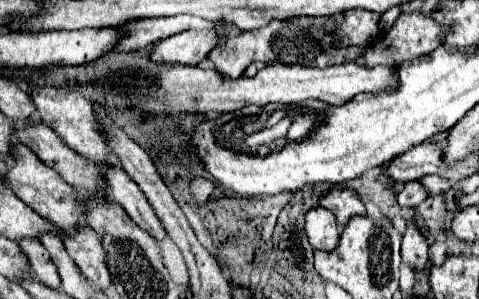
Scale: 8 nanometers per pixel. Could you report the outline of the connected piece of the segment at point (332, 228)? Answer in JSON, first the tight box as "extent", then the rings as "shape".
{"extent":[305,207,339,251],"shape":[[[313,207],[305,213],[305,235],[313,249],[331,251],[339,243],[339,229],[333,213],[325,207]]]}

